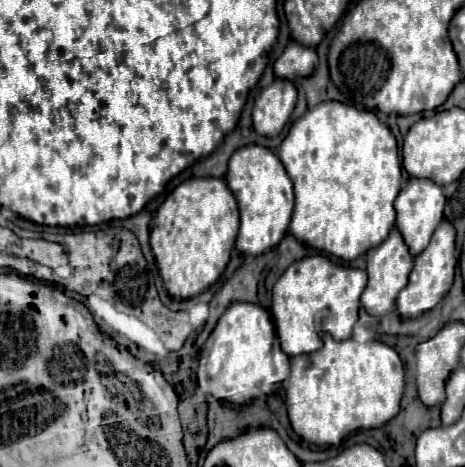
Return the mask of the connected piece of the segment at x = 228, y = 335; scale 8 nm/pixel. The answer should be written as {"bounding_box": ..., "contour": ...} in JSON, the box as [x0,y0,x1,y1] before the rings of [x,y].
{"bounding_box":[197,302,289,406],"contour":[[[233,302],[233,306],[229,306],[229,310],[225,310],[225,314],[219,318],[217,326],[201,348],[197,370],[199,388],[220,401],[243,406],[261,395],[274,394],[282,384],[279,382],[283,382],[287,376],[289,356],[277,342],[271,314],[251,302]]]}

